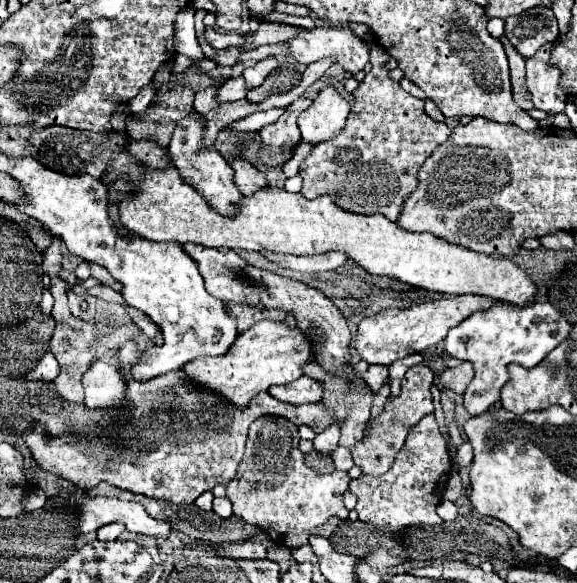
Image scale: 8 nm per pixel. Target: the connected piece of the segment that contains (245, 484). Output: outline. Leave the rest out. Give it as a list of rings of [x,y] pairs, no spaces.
[[[258,417],[246,439],[246,451],[238,465],[236,477],[226,485],[226,497],[232,501],[236,517],[266,531],[276,545],[296,549],[308,543],[310,529],[324,525],[332,515],[348,519],[342,497],[350,477],[342,471],[318,475],[304,465],[298,449],[298,427],[282,417]]]

